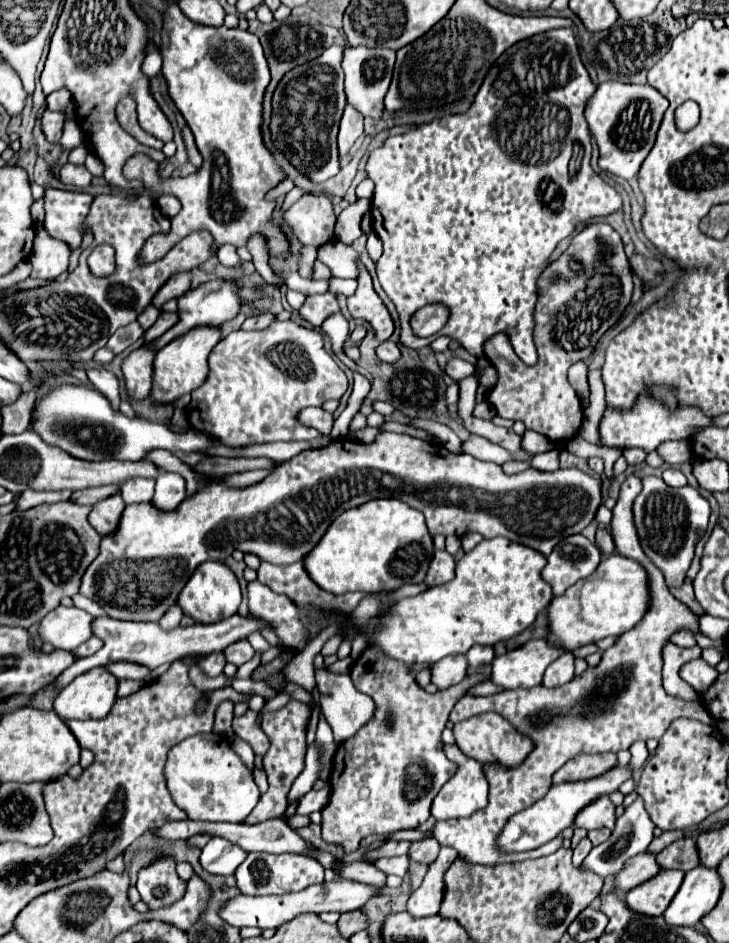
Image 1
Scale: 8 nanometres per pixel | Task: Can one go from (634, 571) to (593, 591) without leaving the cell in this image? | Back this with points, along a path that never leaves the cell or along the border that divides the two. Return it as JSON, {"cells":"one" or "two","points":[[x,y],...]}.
{"cells":"one","points":[[619,590]]}

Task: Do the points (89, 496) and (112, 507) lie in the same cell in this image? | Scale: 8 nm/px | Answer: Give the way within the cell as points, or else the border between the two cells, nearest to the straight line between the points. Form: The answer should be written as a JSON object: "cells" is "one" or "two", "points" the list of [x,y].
{"cells":"two","points":[[93,505],[102,502],[107,498],[112,498],[115,497],[117,494],[120,494]]}

